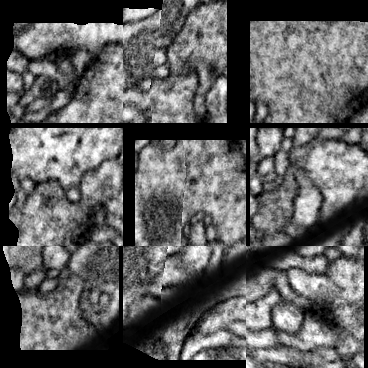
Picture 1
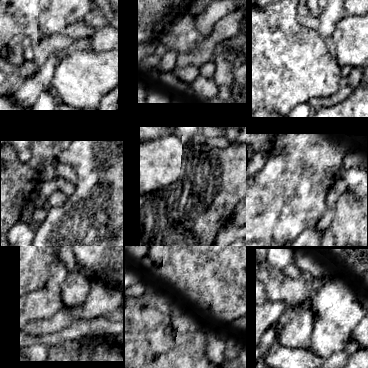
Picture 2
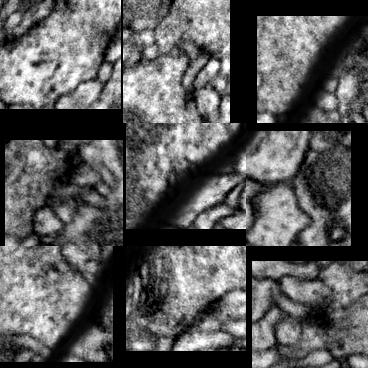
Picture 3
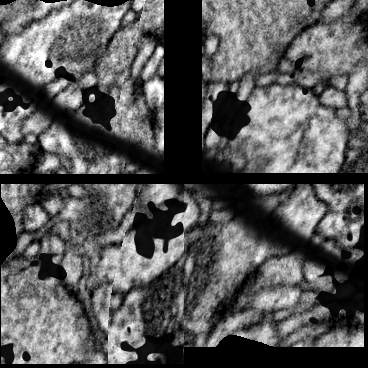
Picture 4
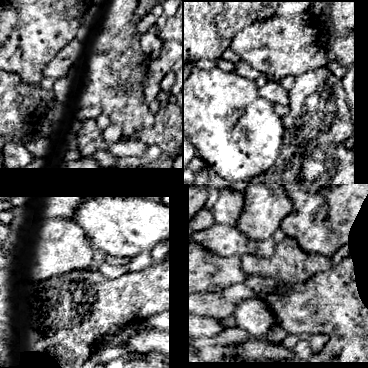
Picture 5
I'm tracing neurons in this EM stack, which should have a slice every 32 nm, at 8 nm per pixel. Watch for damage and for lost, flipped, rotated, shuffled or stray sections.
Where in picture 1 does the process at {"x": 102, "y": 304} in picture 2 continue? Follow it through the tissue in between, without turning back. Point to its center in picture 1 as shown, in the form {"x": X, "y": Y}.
{"x": 317, "y": 335}

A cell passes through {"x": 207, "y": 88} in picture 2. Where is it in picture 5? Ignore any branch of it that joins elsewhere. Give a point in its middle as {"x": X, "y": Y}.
{"x": 273, "y": 91}

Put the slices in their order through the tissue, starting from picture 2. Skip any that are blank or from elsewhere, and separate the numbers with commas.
2, 1, 3, 4, 5

